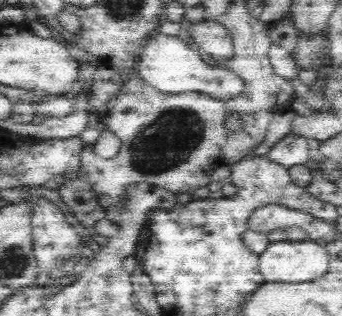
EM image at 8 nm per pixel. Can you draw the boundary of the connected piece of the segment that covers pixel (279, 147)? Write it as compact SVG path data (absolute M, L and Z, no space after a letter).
M286 135L282 141L278 141L270 153L266 155L268 161L282 165L286 169L294 167L294 165L306 165L312 159L312 153L308 149L308 139L304 137L294 137L294 135Z

